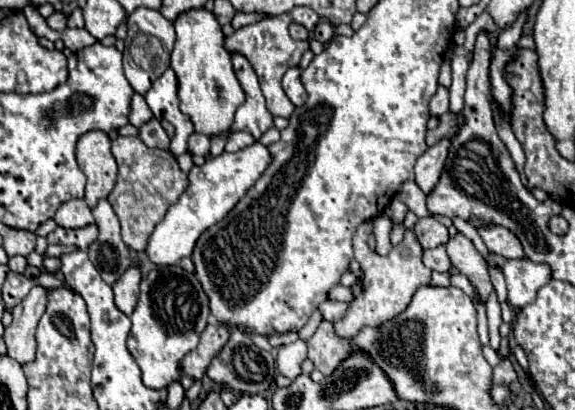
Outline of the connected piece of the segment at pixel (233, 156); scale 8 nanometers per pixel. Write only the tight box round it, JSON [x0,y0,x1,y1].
[145,143,271,265]

